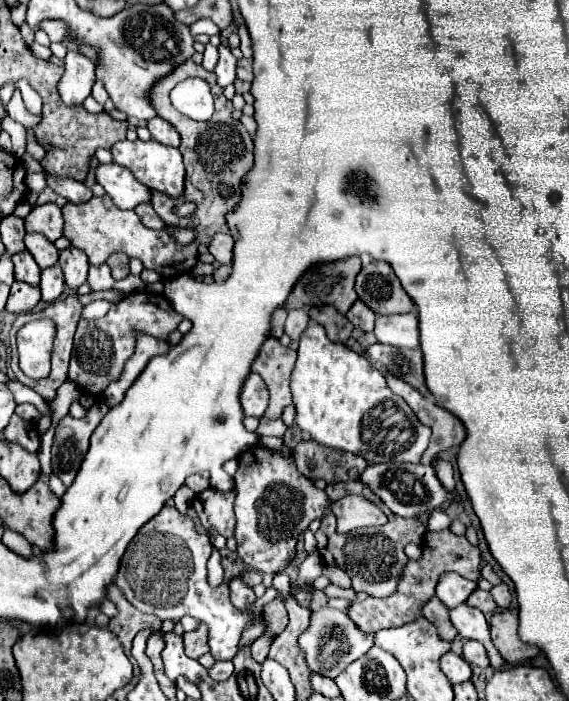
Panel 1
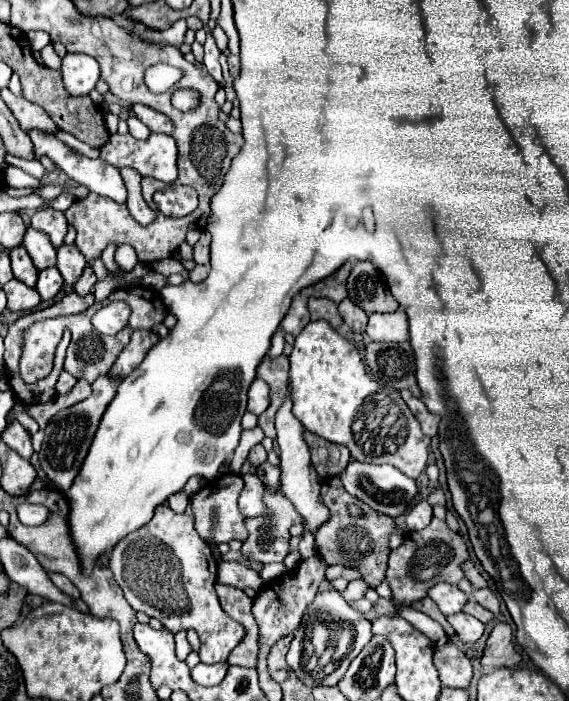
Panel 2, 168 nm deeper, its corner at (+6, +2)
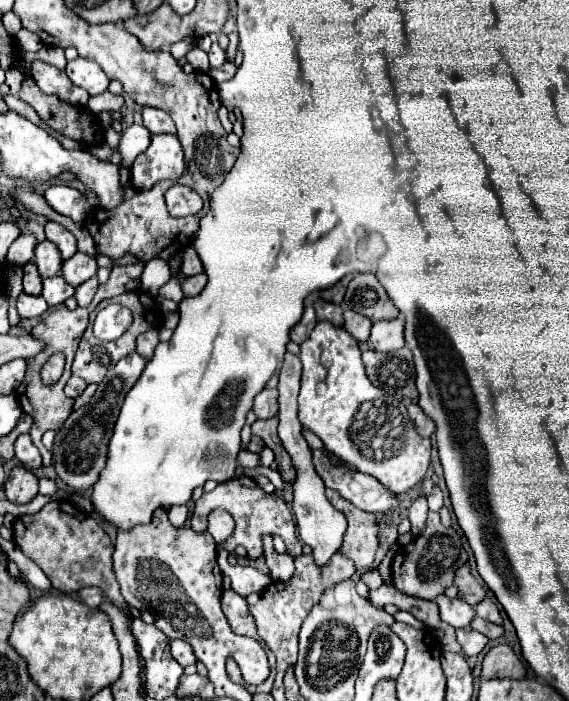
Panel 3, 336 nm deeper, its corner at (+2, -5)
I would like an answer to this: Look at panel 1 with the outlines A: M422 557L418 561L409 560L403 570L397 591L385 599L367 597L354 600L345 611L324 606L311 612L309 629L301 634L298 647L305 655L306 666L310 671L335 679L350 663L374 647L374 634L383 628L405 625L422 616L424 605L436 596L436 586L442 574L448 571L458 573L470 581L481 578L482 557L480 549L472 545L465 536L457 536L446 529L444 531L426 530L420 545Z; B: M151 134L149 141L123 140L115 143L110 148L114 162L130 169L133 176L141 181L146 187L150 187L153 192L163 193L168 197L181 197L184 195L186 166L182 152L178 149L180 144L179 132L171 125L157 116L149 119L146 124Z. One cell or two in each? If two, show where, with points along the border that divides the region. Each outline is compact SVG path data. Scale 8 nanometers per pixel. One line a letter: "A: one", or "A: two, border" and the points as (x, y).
A: two, border (347, 613), (362, 631), (373, 634)
B: two, border (151, 138), (164, 144), (177, 148)

